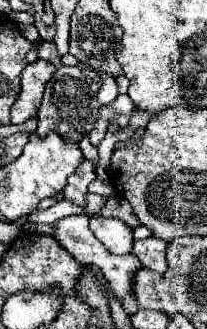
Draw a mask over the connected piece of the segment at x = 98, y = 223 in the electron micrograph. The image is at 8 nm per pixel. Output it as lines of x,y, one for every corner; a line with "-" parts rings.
91,217
91,231
95,237
117,255
131,253
133,247
133,229
127,227
119,219
103,219
103,217

